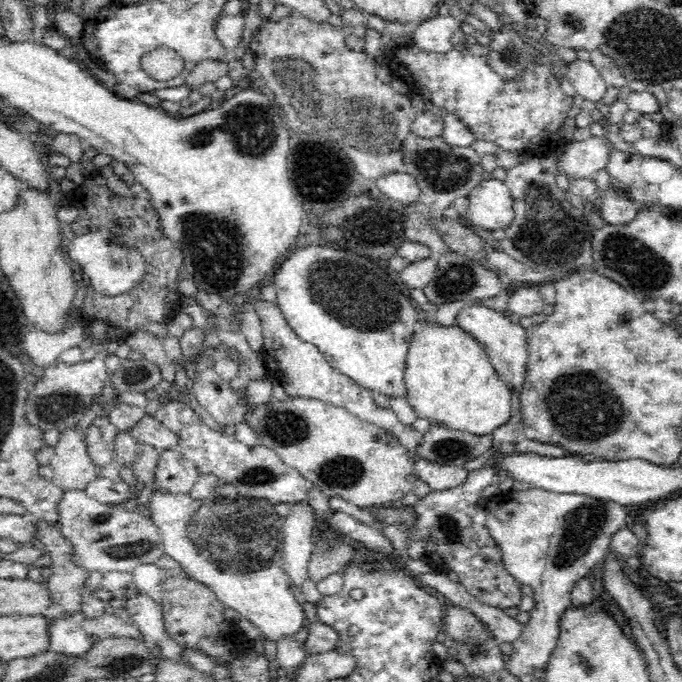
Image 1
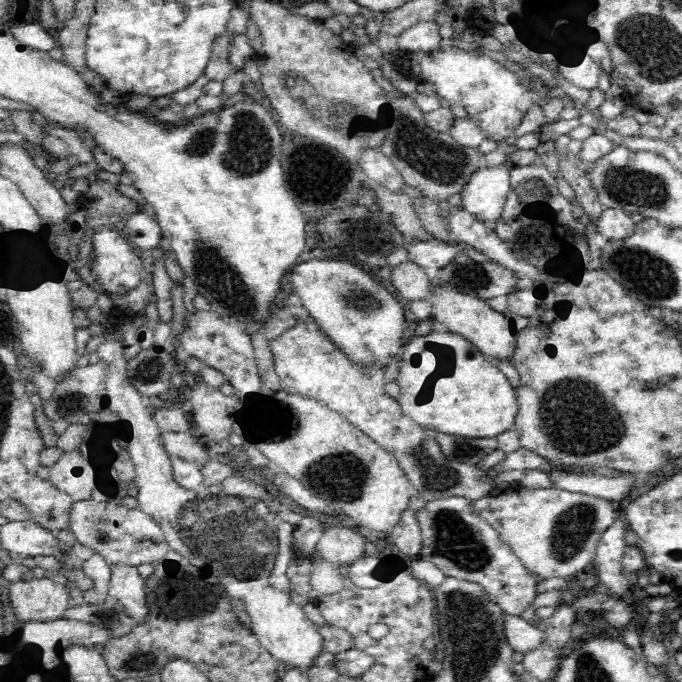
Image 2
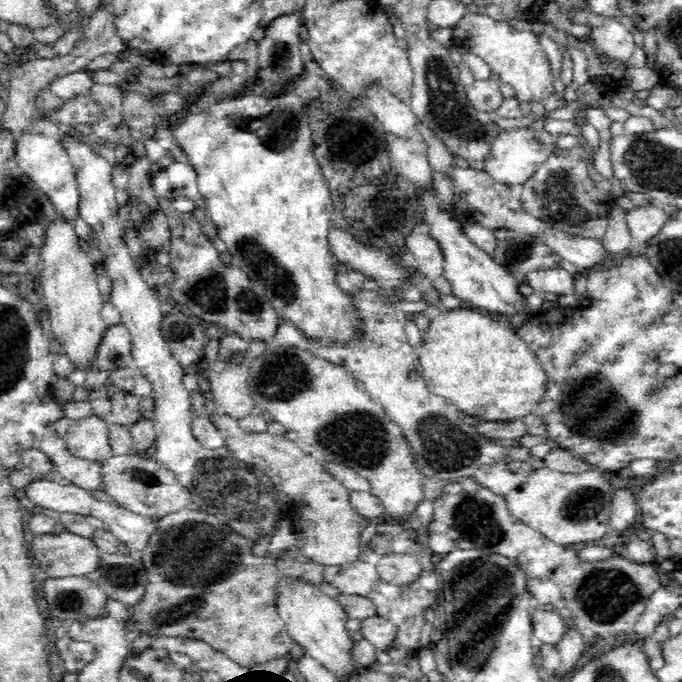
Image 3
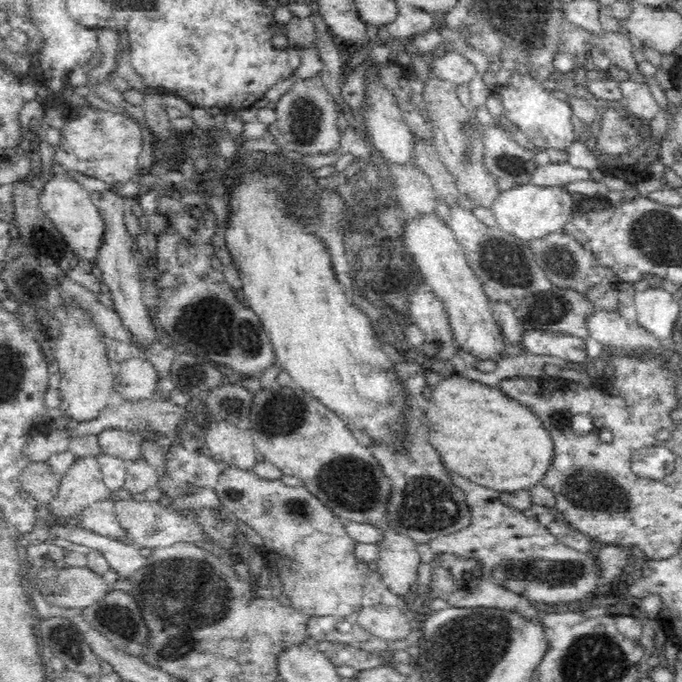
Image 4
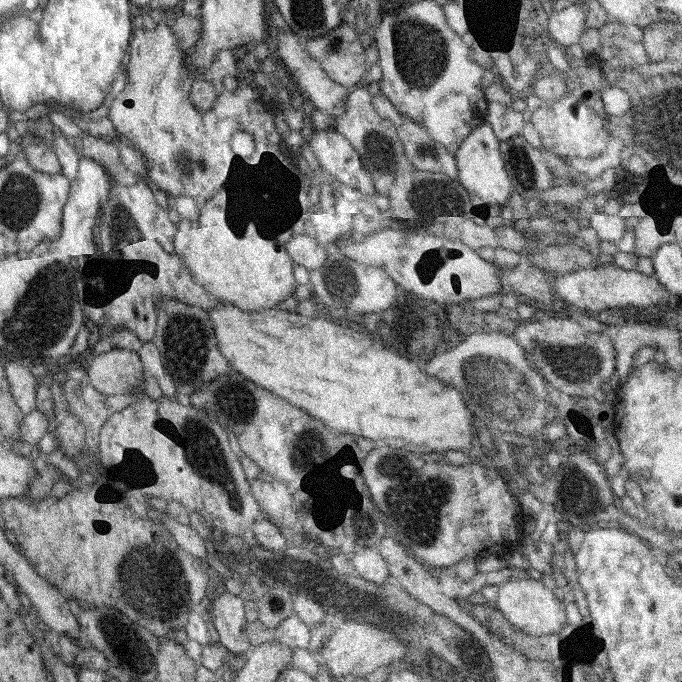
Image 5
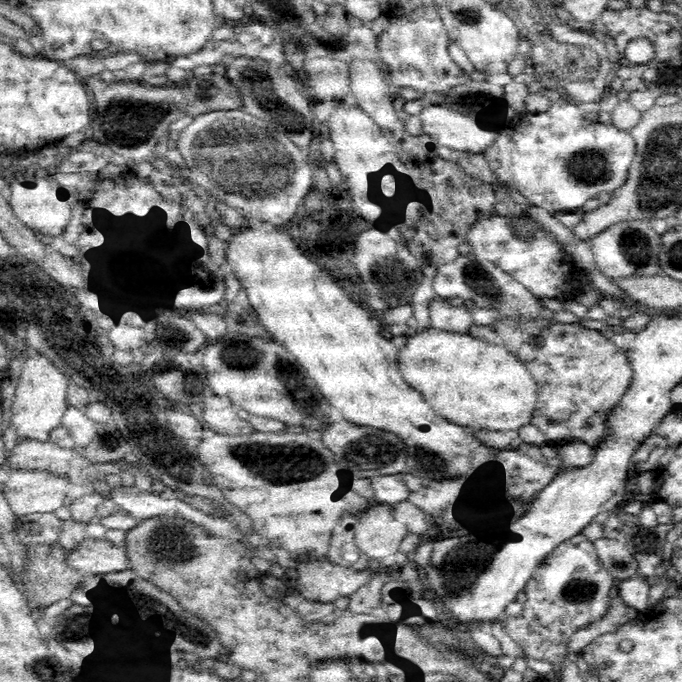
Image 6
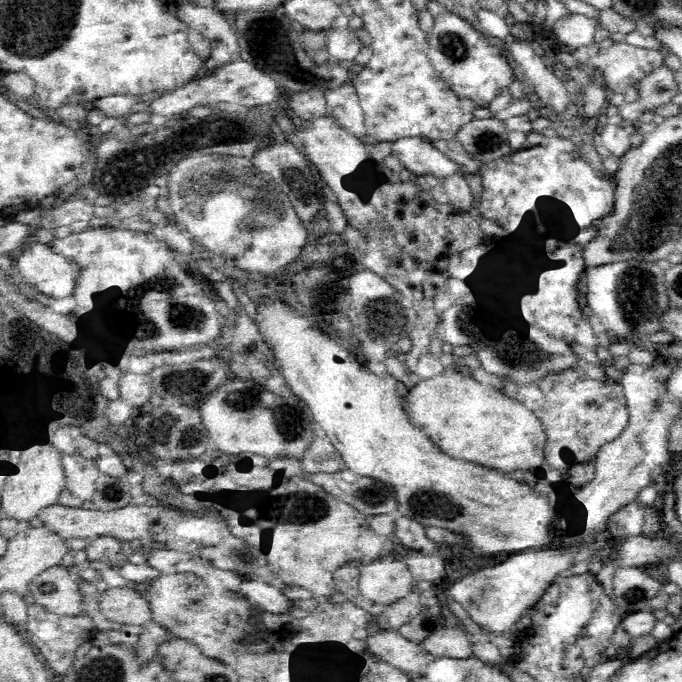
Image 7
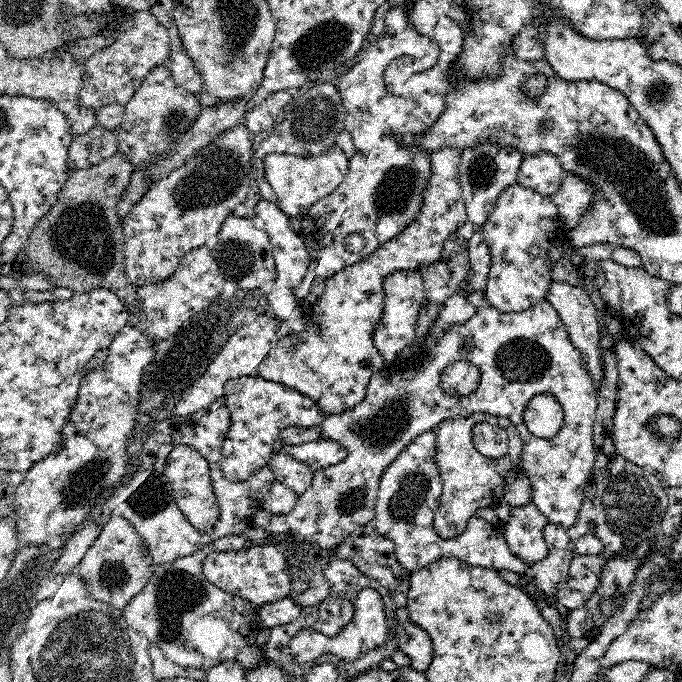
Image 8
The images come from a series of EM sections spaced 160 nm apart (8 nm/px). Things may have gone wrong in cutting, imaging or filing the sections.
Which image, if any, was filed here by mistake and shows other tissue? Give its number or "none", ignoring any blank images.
8

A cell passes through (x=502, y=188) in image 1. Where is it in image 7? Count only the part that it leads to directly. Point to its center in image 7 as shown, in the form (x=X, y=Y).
(x=420, y=158)

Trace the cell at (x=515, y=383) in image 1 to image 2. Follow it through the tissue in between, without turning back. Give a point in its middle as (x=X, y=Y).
(x=463, y=315)

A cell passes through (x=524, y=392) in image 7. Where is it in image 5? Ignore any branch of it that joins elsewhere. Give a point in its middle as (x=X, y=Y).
(x=188, y=151)

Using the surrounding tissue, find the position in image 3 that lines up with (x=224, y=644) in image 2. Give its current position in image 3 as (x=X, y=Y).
(x=234, y=604)

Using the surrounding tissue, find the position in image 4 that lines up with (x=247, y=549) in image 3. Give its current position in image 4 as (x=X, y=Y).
(x=238, y=592)

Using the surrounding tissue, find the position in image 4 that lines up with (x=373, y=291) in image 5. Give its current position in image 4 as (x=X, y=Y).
(x=421, y=314)

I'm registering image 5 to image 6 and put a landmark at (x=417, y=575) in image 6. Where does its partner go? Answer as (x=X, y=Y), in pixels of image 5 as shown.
(x=53, y=355)

